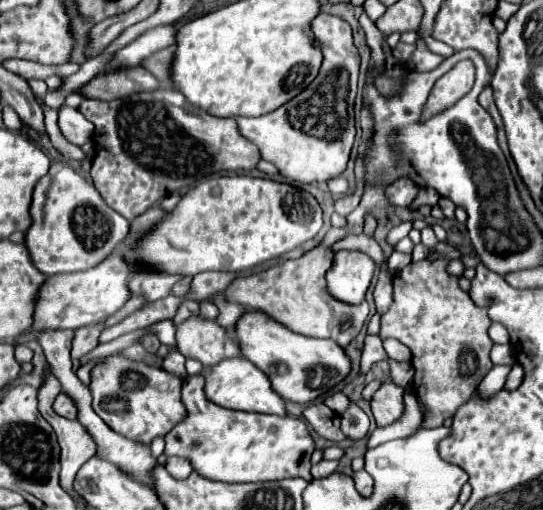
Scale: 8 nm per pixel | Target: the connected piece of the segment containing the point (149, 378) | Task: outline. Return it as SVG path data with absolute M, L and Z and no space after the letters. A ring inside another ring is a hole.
M110 354L92 368L92 408L118 434L150 444L156 436L166 436L184 416L180 400L182 378L160 366L130 360L122 354Z

